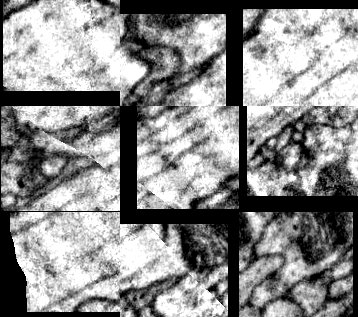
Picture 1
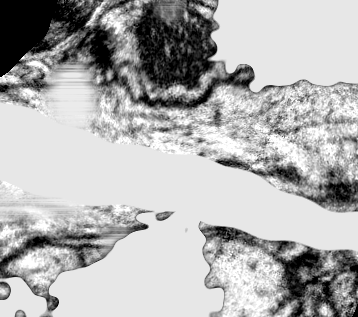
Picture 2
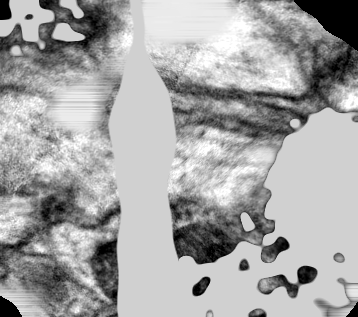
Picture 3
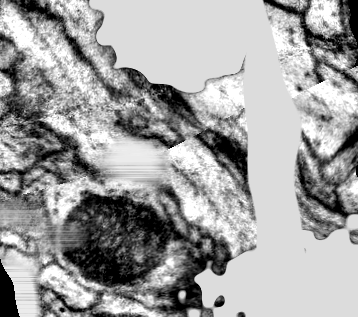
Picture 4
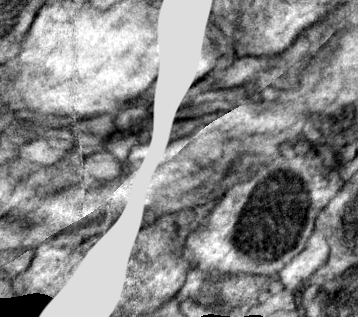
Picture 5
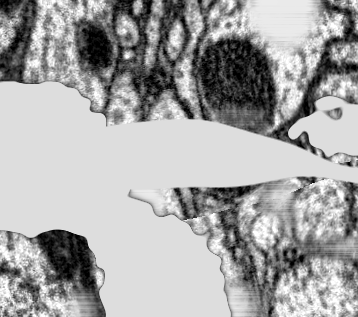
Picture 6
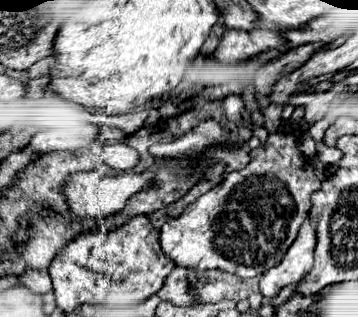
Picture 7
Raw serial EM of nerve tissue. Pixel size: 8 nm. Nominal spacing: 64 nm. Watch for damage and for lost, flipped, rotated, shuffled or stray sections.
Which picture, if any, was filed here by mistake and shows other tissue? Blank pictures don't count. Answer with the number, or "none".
6

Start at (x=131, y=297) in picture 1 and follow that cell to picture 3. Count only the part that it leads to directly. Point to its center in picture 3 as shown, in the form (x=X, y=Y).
(x=60, y=209)

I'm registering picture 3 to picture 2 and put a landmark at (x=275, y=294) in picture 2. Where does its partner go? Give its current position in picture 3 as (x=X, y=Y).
(x=110, y=19)

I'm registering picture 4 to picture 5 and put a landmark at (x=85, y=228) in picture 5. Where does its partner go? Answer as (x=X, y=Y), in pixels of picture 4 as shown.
(x=37, y=102)

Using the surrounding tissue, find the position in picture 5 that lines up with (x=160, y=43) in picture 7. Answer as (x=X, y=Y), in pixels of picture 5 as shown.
(x=117, y=55)

